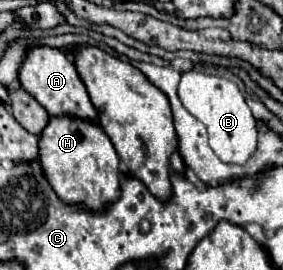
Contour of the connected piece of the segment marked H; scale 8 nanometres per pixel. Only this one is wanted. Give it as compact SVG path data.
M51 117L39 137L39 161L49 185L67 205L83 205L91 211L105 211L121 195L119 155L105 131L89 121Z

